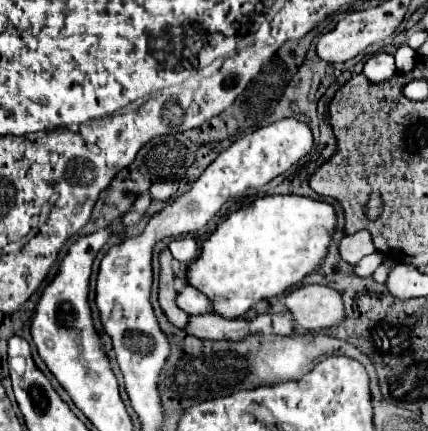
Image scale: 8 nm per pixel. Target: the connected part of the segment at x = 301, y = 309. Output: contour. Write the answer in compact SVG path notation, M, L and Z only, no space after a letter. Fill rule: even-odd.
M303 284L291 290L283 304L291 312L293 320L305 330L319 330L333 326L343 320L343 300L341 294L329 286Z

